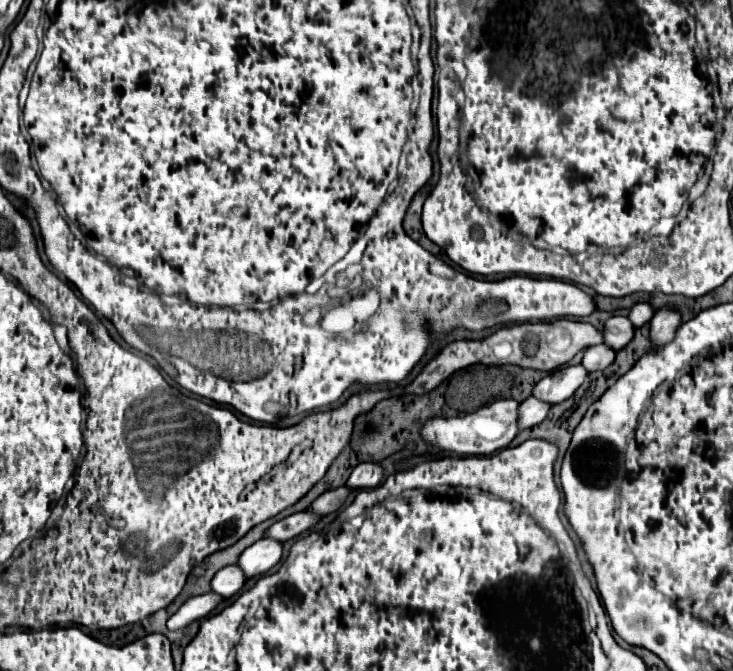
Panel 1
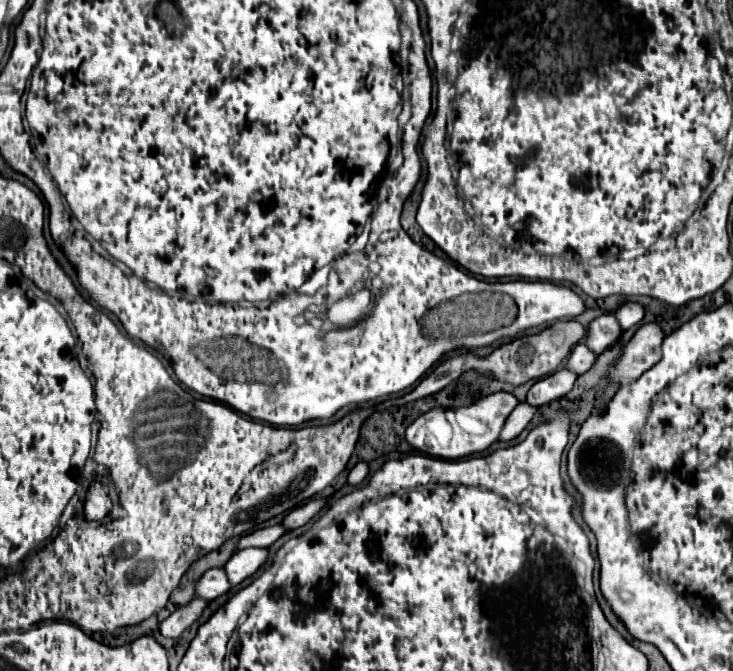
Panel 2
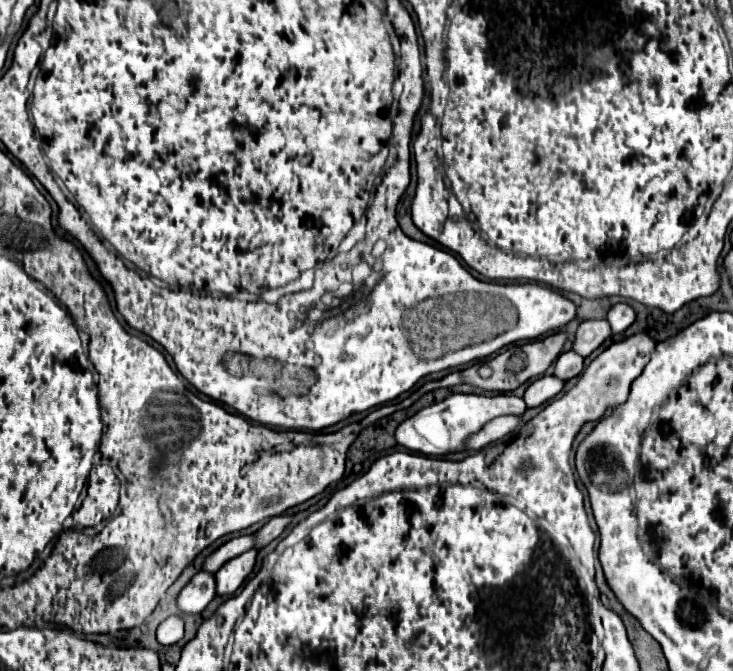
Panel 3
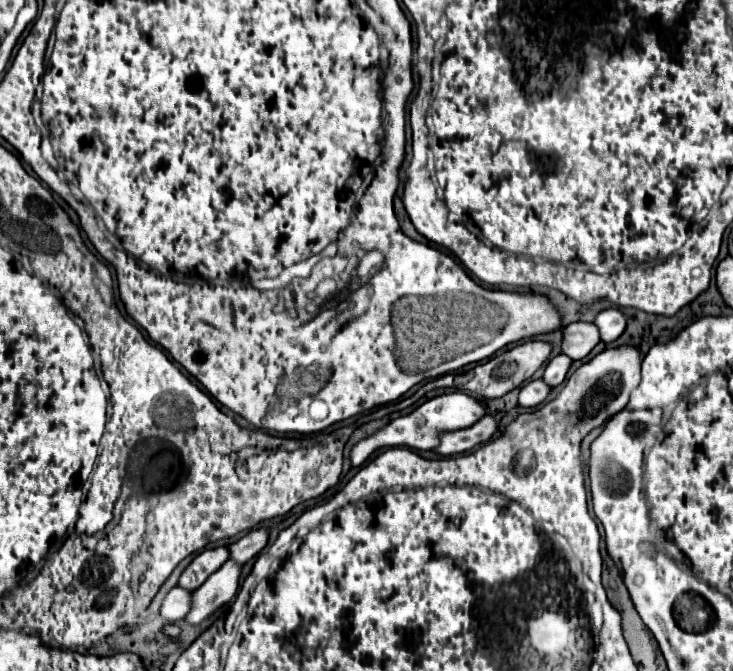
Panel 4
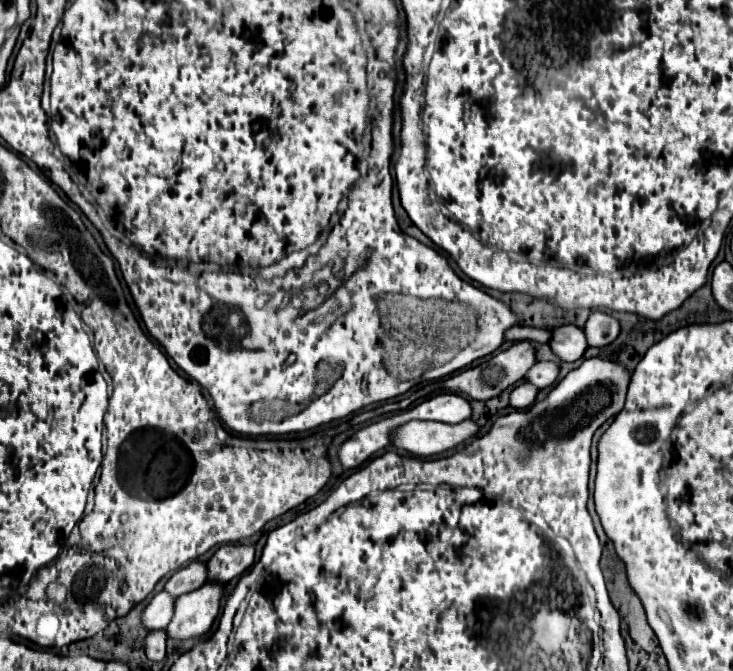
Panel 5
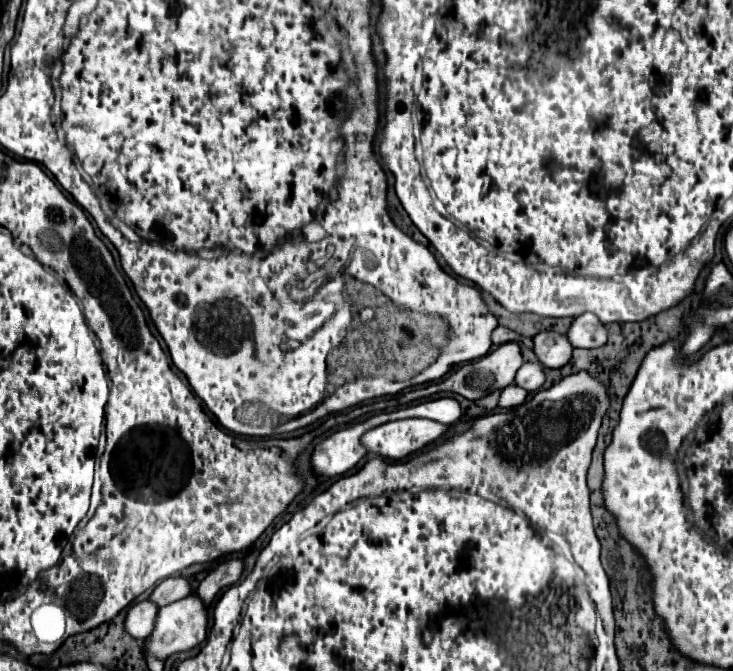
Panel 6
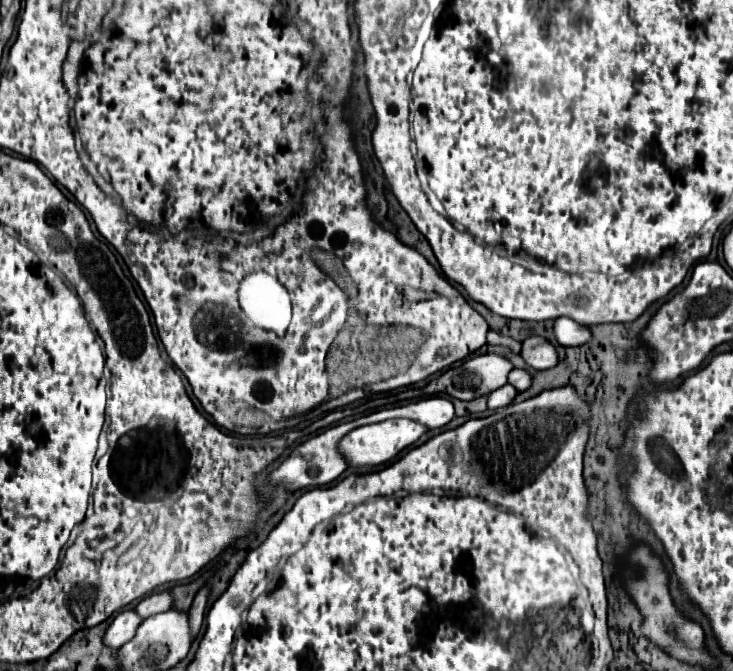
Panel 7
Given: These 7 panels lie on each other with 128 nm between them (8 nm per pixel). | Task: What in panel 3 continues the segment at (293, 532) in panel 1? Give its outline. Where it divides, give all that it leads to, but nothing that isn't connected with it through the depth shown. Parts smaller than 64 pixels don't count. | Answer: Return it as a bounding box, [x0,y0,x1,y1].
[204,536,256,572]

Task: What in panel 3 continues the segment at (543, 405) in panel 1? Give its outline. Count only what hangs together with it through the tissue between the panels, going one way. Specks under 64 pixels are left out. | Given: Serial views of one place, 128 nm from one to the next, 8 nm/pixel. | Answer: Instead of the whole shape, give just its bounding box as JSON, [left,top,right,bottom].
[468,416,518,450]

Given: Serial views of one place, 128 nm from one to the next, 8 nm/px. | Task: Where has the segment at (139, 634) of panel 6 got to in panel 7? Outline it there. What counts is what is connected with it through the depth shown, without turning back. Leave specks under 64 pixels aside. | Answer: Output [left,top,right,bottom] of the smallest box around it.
[104,610,142,648]

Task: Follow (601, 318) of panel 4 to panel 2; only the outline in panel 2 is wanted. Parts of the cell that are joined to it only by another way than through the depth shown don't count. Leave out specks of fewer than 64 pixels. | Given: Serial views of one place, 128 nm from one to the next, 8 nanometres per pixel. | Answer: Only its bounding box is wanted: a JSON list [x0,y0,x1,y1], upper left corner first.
[614,302,644,330]

